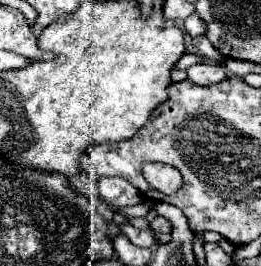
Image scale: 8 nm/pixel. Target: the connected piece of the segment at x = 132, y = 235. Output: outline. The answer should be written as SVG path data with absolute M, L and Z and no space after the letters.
M123 223L121 233L125 233L125 237L137 247L153 247L157 243L149 231L141 231L141 229L133 227L131 223Z

